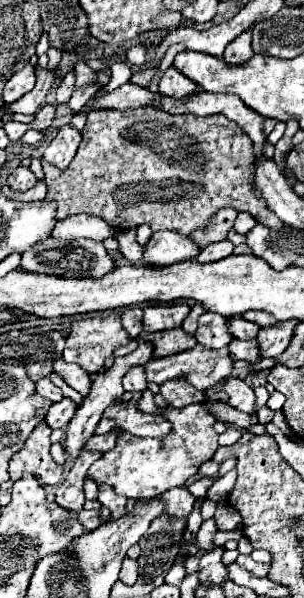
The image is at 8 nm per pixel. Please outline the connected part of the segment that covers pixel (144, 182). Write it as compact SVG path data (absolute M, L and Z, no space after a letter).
M143 106L143 108L133 108L133 110L99 110L99 112L91 112L87 116L87 124L85 128L81 130L81 146L77 150L77 156L73 158L73 162L69 164L67 170L59 170L55 168L53 164L47 164L43 160L43 170L45 170L45 184L47 184L47 200L55 200L57 202L57 214L55 214L55 220L65 220L67 216L73 216L73 214L93 214L93 216L99 216L103 218L111 228L115 230L129 230L129 228L137 228L141 224L149 224L153 232L157 230L177 230L181 234L191 234L193 230L203 230L205 228L205 212L217 212L221 208L227 208L231 206L237 210L237 212L249 212L251 216L255 216L257 222L261 222L263 226L269 226L269 228L281 228L281 220L267 208L265 200L261 200L259 196L253 194L253 144L251 144L251 138L233 122L229 120L227 116L223 114L215 114L215 116L195 116L195 114L183 114L183 116L173 116L173 114L167 114L163 110L157 110L157 108L149 108L149 106Z

